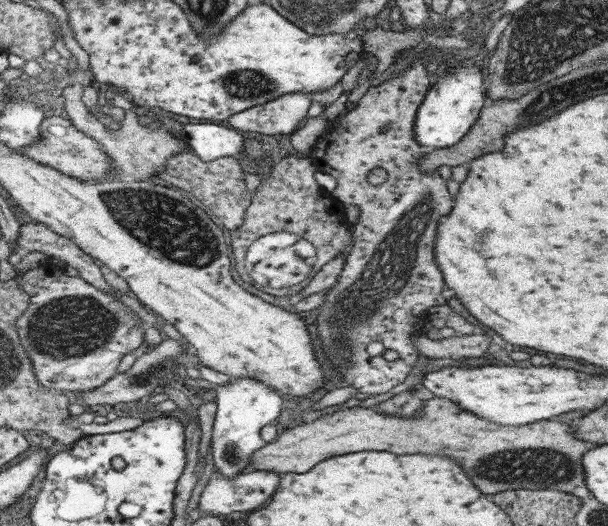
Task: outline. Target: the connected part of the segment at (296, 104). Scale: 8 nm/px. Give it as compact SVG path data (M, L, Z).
M289 93L265 105L259 105L231 116L228 123L241 132L255 131L265 135L293 134L302 127L311 107L309 93Z

